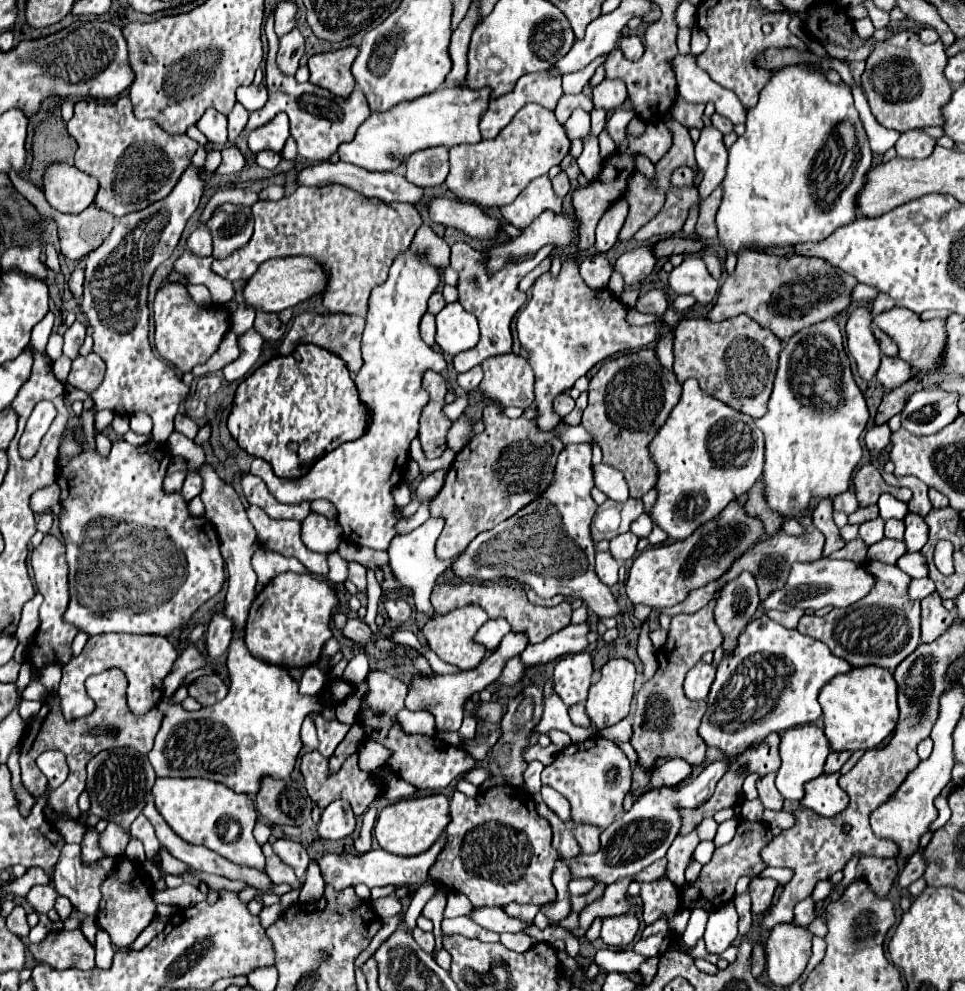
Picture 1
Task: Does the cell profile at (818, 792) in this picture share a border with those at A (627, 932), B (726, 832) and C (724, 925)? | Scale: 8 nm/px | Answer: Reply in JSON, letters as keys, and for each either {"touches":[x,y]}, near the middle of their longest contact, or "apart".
{"A":"apart","B":"apart","C":"apart"}

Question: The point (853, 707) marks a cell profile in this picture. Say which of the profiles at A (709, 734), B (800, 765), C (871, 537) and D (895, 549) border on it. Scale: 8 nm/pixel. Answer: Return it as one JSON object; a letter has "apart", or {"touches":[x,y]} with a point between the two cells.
{"A":{"touches":[824,686]},"B":{"touches":[827,739]},"C":"apart","D":"apart"}

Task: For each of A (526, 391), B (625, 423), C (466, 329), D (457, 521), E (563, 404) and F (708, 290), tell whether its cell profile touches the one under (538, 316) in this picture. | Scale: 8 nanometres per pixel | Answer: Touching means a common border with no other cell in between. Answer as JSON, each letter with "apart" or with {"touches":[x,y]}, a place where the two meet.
{"A":{"touches":[534,378]},"B":{"touches":[629,351]},"C":"apart","D":{"touches":[541,430]},"E":{"touches":[553,406]},"F":"apart"}

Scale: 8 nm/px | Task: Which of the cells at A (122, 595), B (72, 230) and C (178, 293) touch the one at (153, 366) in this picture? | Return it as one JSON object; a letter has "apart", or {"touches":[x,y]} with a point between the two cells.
{"A":{"touches":[158,441]},"B":{"touches":[102,241]},"C":{"touches":[167,363]}}

